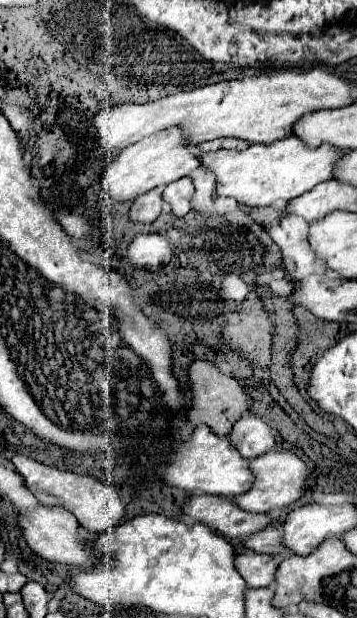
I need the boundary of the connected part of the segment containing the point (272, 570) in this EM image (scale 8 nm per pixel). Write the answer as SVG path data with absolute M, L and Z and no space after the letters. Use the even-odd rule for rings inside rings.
M248 550L246 554L236 556L236 568L246 580L248 588L264 588L274 584L278 560L270 554L258 554Z

